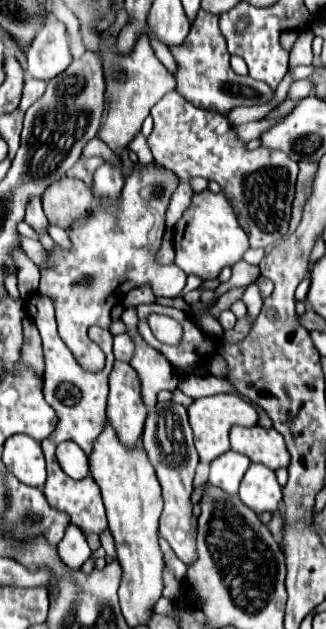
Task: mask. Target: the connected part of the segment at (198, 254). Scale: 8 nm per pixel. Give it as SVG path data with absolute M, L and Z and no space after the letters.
M204 190L192 196L190 206L176 222L174 248L176 248L176 260L174 260L176 266L180 266L188 276L194 274L202 280L210 280L210 278L218 278L224 266L234 266L236 262L240 262L250 246L248 246L248 236L238 226L238 220L226 196Z

